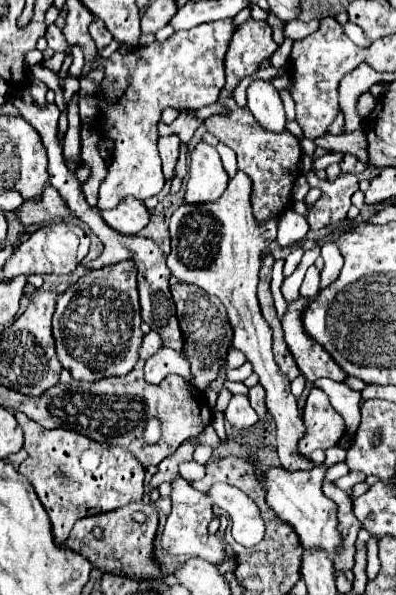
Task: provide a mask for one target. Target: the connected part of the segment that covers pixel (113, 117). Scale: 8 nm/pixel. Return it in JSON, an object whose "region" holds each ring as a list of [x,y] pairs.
{"region":[[[221,19],[213,23],[203,23],[199,27],[193,27],[189,31],[177,31],[167,41],[151,43],[147,47],[135,47],[127,55],[113,53],[107,61],[99,57],[95,63],[97,67],[105,67],[105,79],[99,87],[99,117],[93,123],[95,129],[115,141],[113,161],[107,169],[107,177],[103,179],[99,187],[99,201],[97,209],[111,209],[121,203],[121,199],[133,195],[135,199],[147,199],[157,195],[163,185],[163,171],[161,171],[161,159],[157,153],[157,123],[161,119],[161,111],[167,107],[173,109],[201,109],[205,105],[213,105],[219,97],[221,87],[225,85],[225,53],[227,47],[239,27],[233,23],[233,19]]]}

